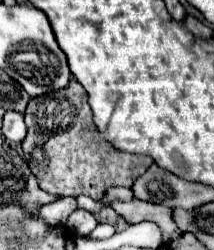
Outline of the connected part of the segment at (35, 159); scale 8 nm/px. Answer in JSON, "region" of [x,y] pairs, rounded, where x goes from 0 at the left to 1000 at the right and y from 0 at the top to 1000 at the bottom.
{"region":[[[336,316],[308,356],[159,388],[131,412],[112,476],[121,476],[121,508],[131,508],[131,540],[103,564],[112,636],[140,660],[150,692],[168,700],[178,740],[243,780],[280,780],[280,788],[411,780],[430,796],[477,796],[514,748],[542,748],[542,740],[607,748],[636,724],[636,708],[654,708],[692,676],[692,660],[720,652],[692,620],[579,612],[579,604],[542,596],[533,580],[505,580],[505,564],[486,564],[486,548],[467,548],[467,524],[449,524],[439,452],[411,420],[411,372],[355,316]]]}

